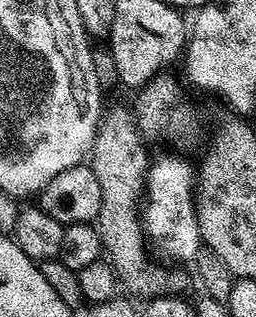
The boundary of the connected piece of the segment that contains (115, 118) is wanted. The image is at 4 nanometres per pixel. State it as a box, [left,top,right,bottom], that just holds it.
[91,106,189,300]

